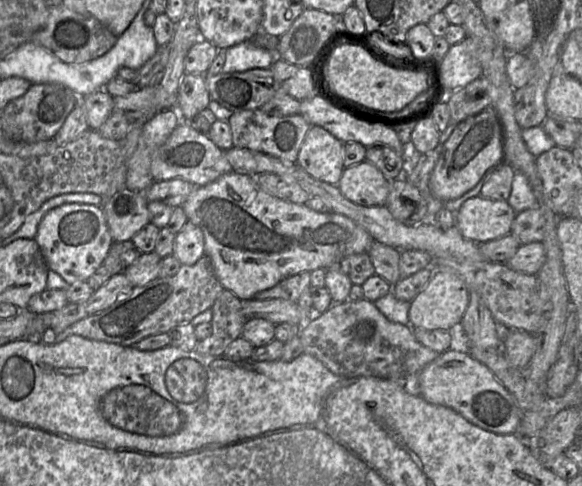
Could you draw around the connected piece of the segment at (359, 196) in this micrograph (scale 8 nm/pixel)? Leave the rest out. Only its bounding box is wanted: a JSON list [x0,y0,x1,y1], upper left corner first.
[337,161,390,207]

